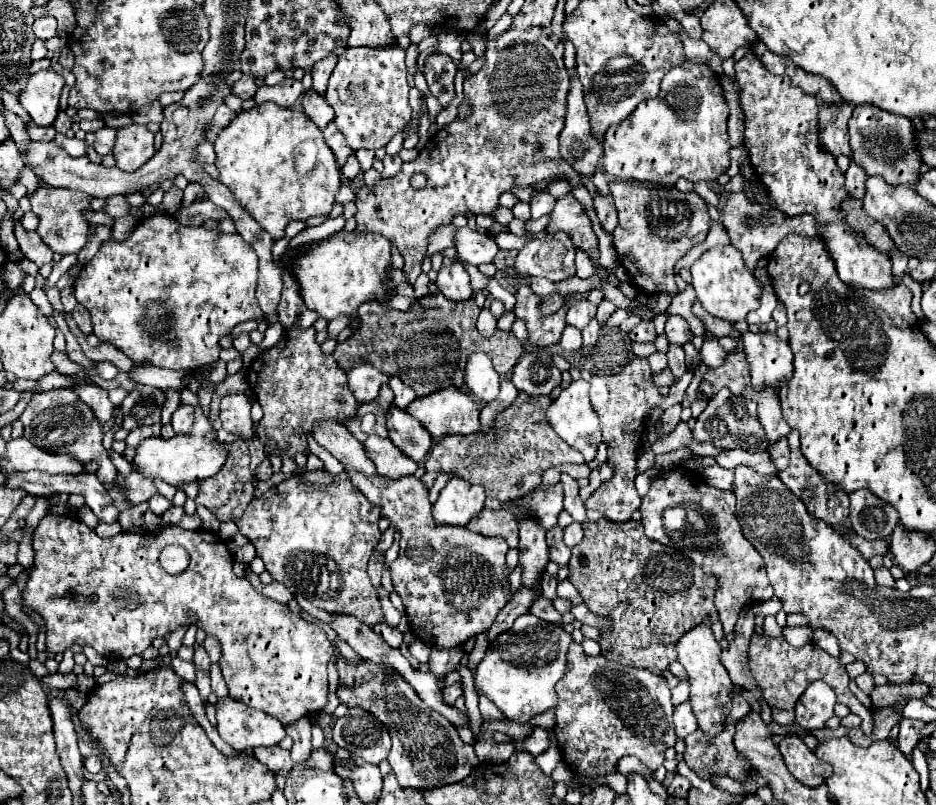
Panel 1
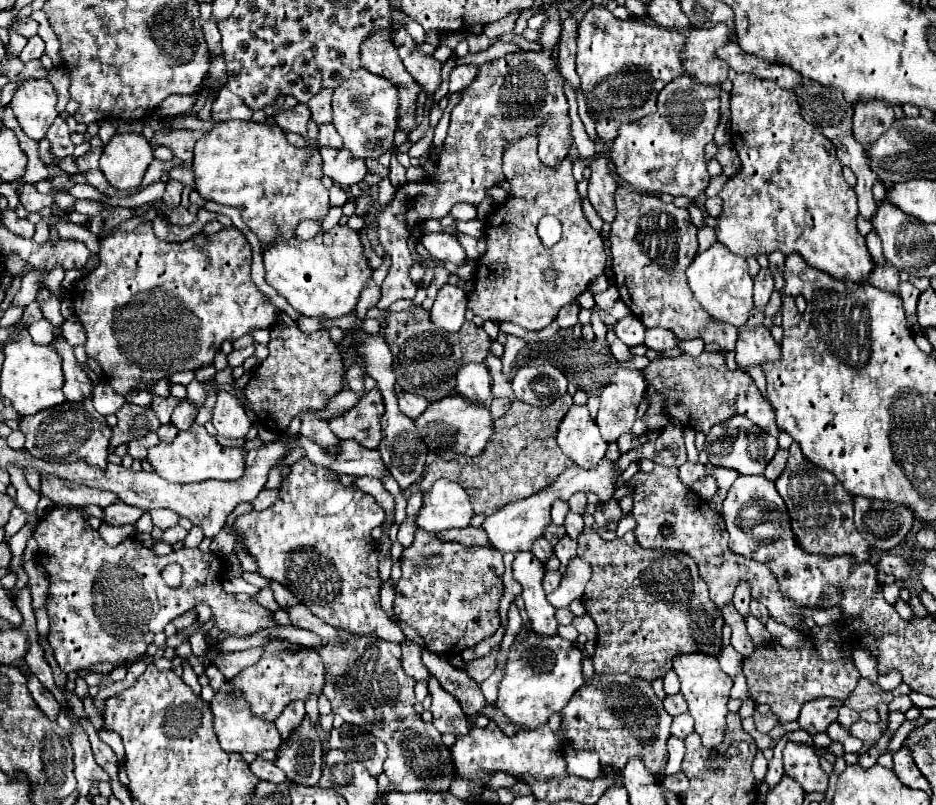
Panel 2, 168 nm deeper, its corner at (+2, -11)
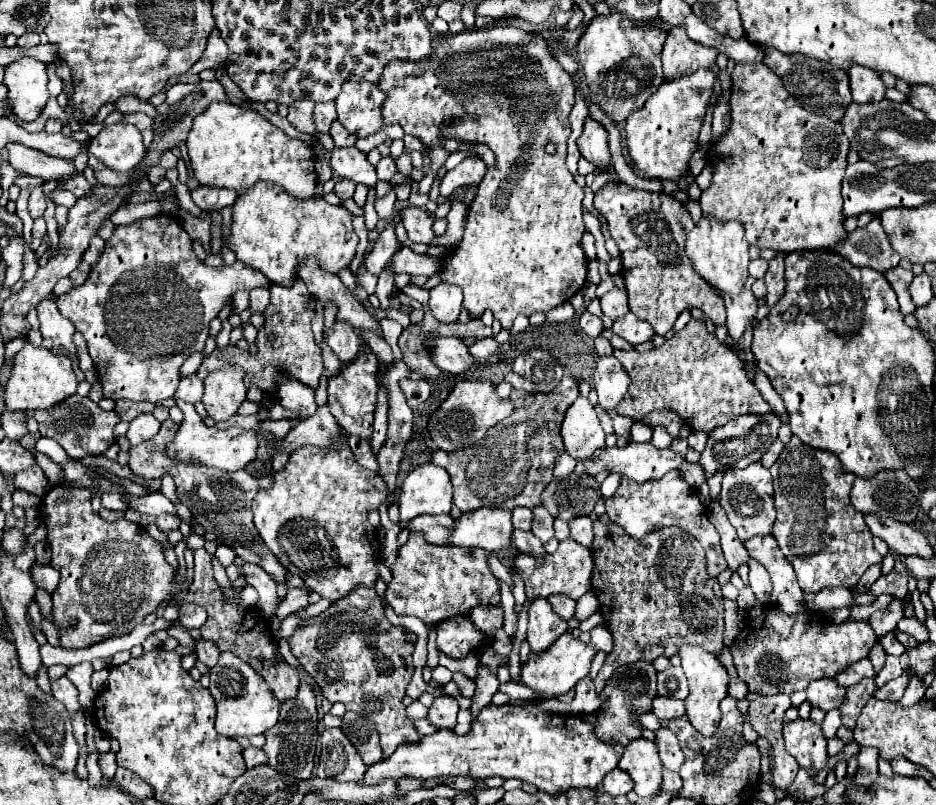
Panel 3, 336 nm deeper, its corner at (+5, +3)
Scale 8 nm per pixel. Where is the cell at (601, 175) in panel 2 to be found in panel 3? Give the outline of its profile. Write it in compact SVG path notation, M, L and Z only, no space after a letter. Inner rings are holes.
M590 116L584 120L584 130L578 138L578 148L582 156L590 162L596 162L600 168L610 164L610 150L608 150L608 132L604 126Z

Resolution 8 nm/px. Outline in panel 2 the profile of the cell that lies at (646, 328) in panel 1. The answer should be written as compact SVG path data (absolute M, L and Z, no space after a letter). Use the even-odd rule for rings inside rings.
M633 314L617 320L613 330L619 336L619 340L623 344L627 344L629 348L633 348L637 344L643 344L643 340L645 340L645 326L641 326L641 320Z

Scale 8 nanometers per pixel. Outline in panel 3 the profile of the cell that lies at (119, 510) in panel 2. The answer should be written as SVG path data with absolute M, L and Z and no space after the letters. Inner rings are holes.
M152 492L150 496L142 496L142 498L136 498L136 496L128 496L128 502L132 504L134 510L138 510L140 514L176 514L176 508L174 504L162 496L160 492Z

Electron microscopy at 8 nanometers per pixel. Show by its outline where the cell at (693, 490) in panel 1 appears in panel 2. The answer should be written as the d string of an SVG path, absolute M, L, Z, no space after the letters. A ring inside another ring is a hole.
M655 466L653 472L649 474L637 472L631 478L631 484L635 486L635 492L633 492L635 504L633 504L631 516L637 520L637 528L633 532L641 548L679 550L689 554L697 562L699 574L703 582L707 582L711 598L719 610L733 602L733 592L739 582L749 582L753 600L765 604L775 622L783 622L789 628L799 630L801 604L781 596L777 580L767 570L767 566L749 558L741 558L741 554L733 554L733 550L729 550L723 516L711 510L707 502L701 502L697 494L693 494L689 488L681 484L677 476L677 468Z

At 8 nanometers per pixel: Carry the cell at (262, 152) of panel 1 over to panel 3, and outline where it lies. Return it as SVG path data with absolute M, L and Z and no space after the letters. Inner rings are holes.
M230 100L210 102L208 108L194 118L186 148L194 176L202 186L232 188L242 194L256 182L266 180L284 186L296 198L308 200L314 196L318 180L314 172L314 150L302 140L286 136L258 112L232 104Z

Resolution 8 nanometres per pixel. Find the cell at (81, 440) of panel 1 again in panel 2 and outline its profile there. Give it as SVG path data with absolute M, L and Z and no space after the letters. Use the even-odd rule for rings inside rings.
M63 402L61 406L41 410L33 416L21 418L19 430L25 434L25 448L39 460L49 462L73 462L85 460L91 466L105 470L107 466L107 448L111 438L111 428L99 424L81 402Z

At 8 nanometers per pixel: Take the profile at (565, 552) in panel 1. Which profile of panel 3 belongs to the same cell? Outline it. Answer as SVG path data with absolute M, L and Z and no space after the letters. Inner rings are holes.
M516 508L516 510L512 512L512 524L514 524L514 528L530 530L530 524L532 524L532 510L528 510L528 508Z

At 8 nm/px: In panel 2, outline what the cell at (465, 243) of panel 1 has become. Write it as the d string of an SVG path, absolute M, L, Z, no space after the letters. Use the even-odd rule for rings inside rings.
M441 232L441 234L423 234L421 244L425 250L443 260L443 262L453 262L453 264L463 264L467 260L465 248L459 244L459 240L453 234Z

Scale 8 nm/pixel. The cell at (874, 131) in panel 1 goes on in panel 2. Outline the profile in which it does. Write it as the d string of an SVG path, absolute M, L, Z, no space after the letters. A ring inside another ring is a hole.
M871 100L871 102L859 102L855 106L855 116L853 116L853 138L861 142L865 152L869 154L869 146L893 126L895 114L889 104L881 100Z

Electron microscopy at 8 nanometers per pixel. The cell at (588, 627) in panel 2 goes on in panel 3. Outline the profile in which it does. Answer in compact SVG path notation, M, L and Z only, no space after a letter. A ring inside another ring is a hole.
M586 592L580 600L578 600L578 604L576 604L576 618L578 620L586 620L586 618L590 618L594 612L598 610L598 598L594 596L594 592Z

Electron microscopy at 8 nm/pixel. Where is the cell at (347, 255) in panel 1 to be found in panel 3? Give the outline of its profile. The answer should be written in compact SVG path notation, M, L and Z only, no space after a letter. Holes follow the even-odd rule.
M256 184L250 188L250 192L244 192L236 198L232 204L232 226L230 236L222 238L230 250L236 252L236 258L244 264L250 264L250 268L262 272L270 282L280 286L294 284L296 278L296 266L300 260L314 256L320 266L328 272L338 272L342 268L348 268L350 262L356 256L358 236L352 230L352 216L342 206L330 206L324 198L310 198L310 200L298 200L296 196L290 196L282 186L276 184Z

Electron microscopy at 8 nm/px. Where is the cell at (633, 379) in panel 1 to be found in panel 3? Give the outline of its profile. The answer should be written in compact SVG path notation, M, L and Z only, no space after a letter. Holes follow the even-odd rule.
M604 356L596 362L594 390L598 392L598 400L604 410L612 410L618 406L628 390L628 384L630 378L622 374L622 366L614 356Z

